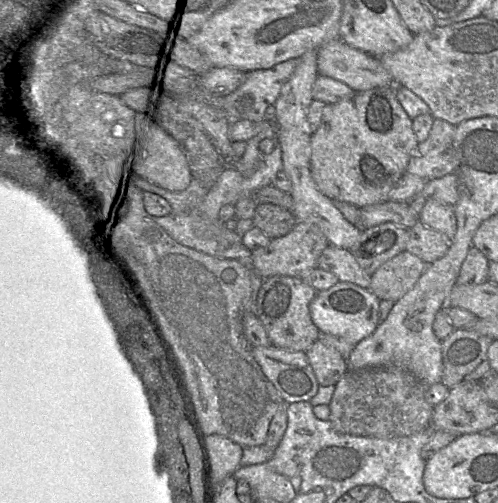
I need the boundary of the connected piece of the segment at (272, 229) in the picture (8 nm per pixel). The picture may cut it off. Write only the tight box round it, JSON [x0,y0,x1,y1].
[253,203,298,239]

